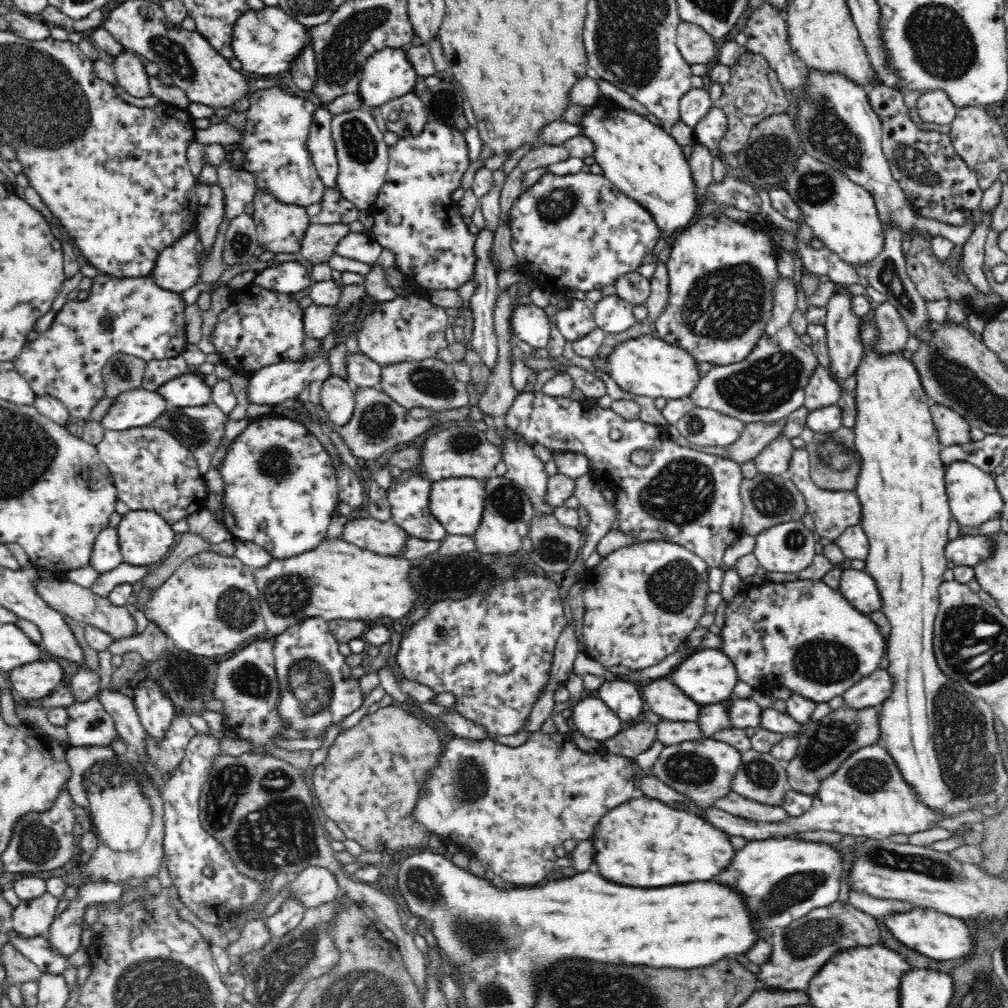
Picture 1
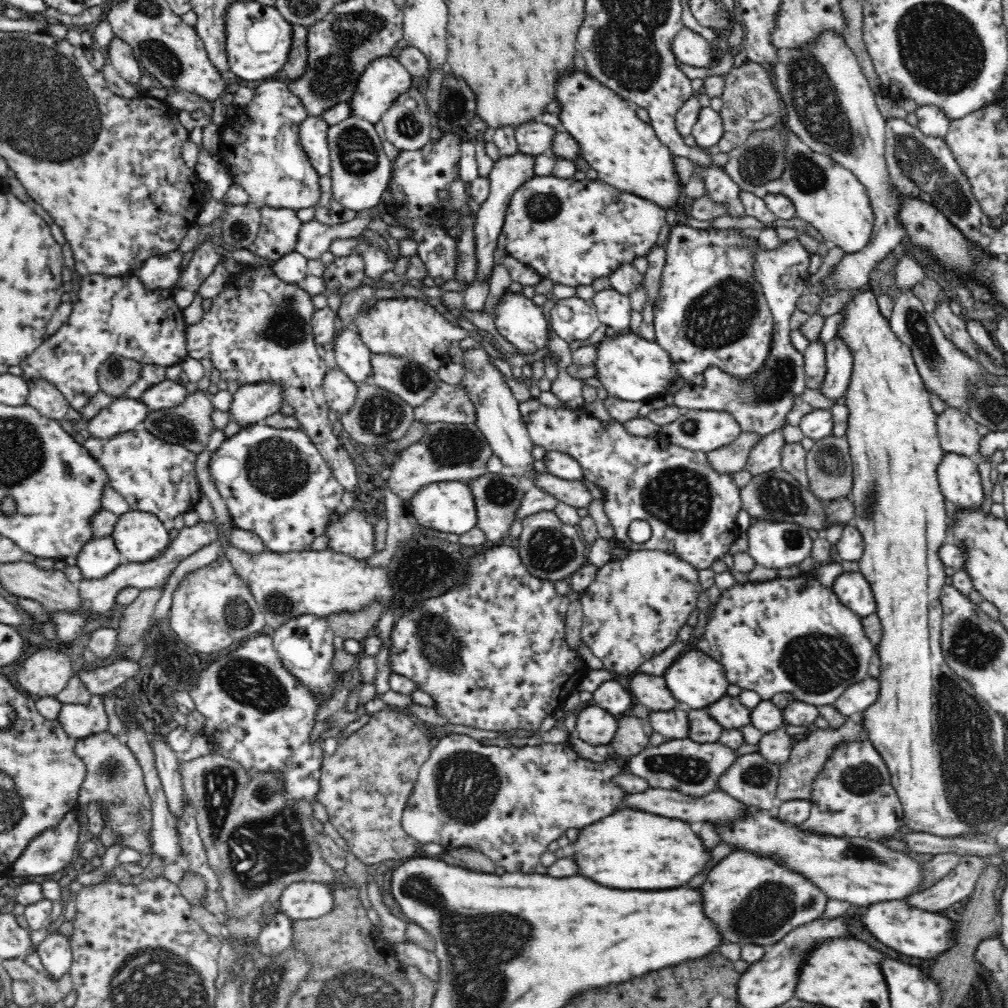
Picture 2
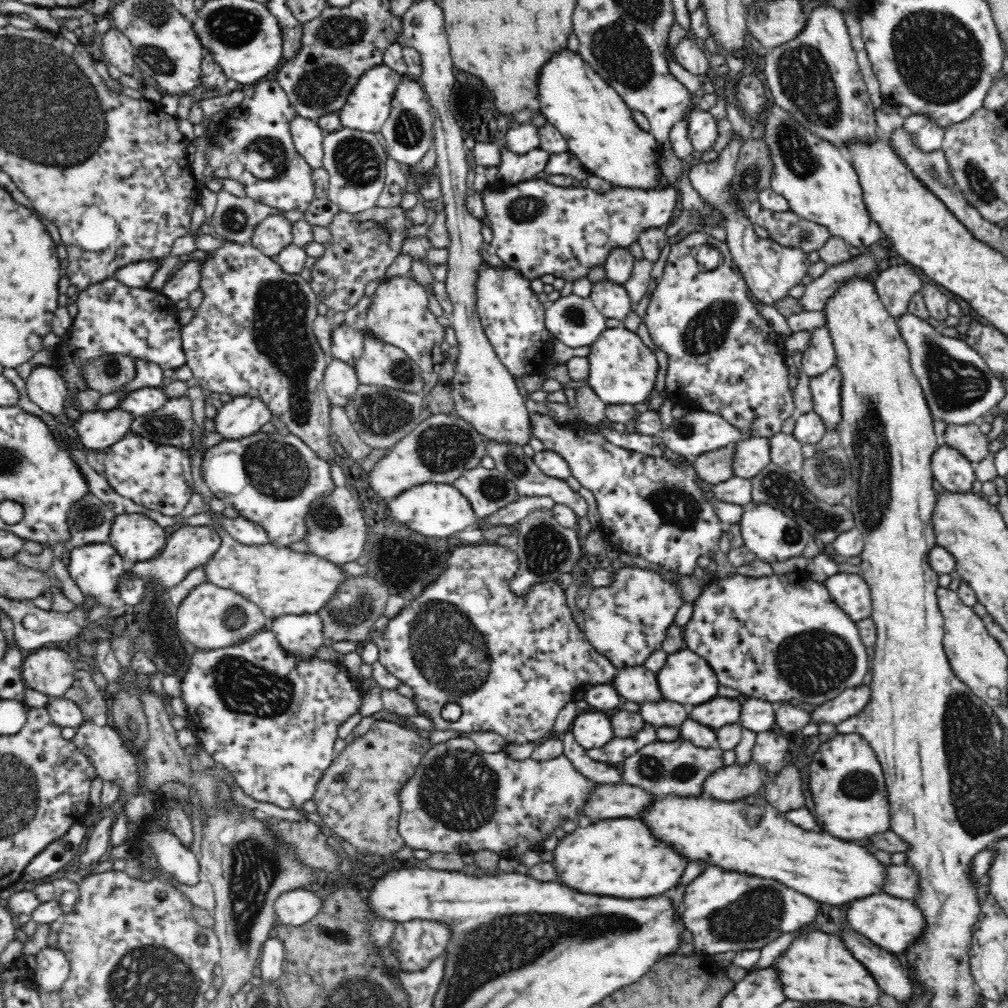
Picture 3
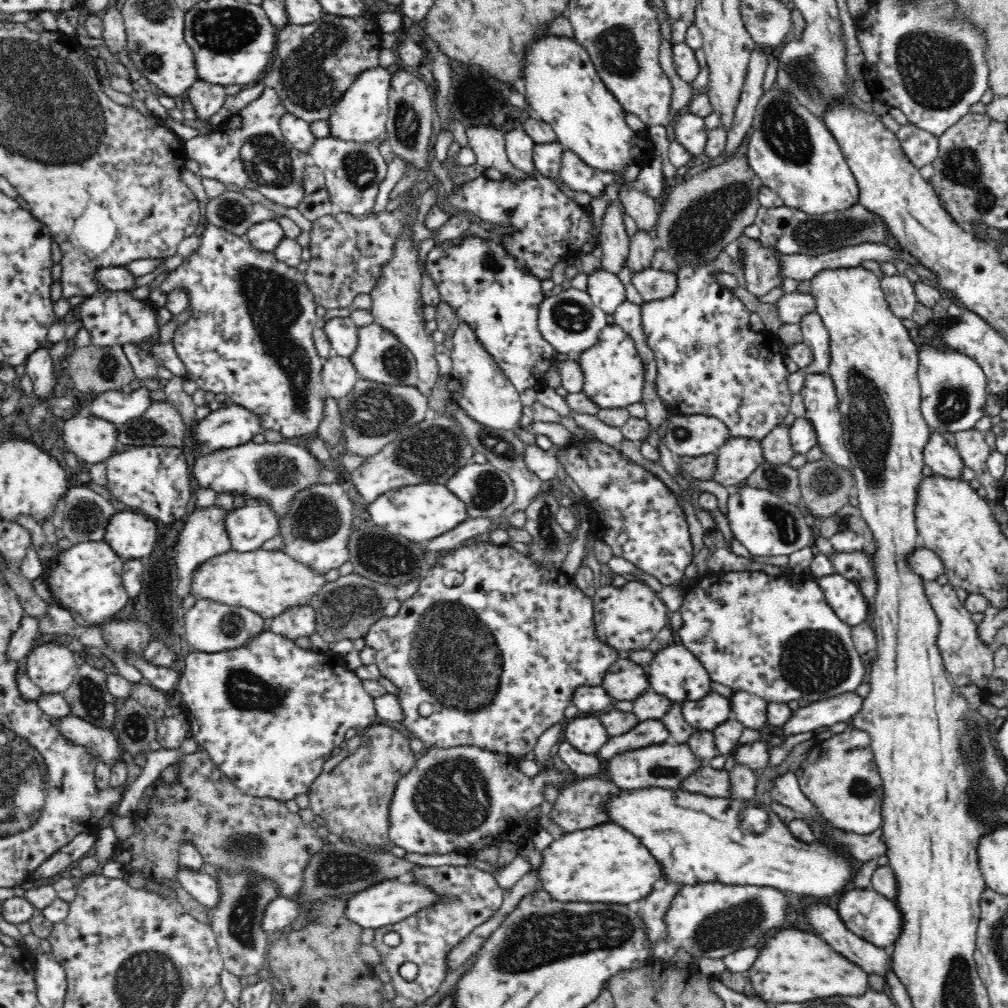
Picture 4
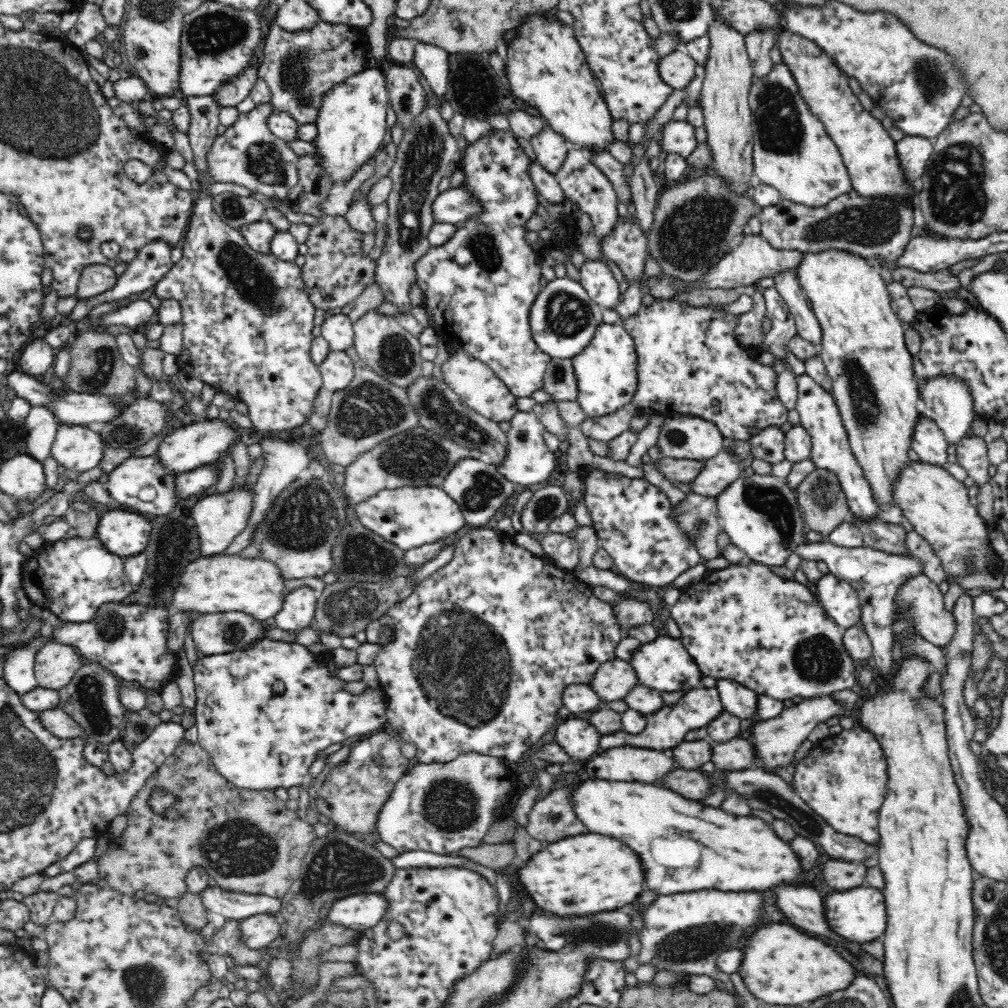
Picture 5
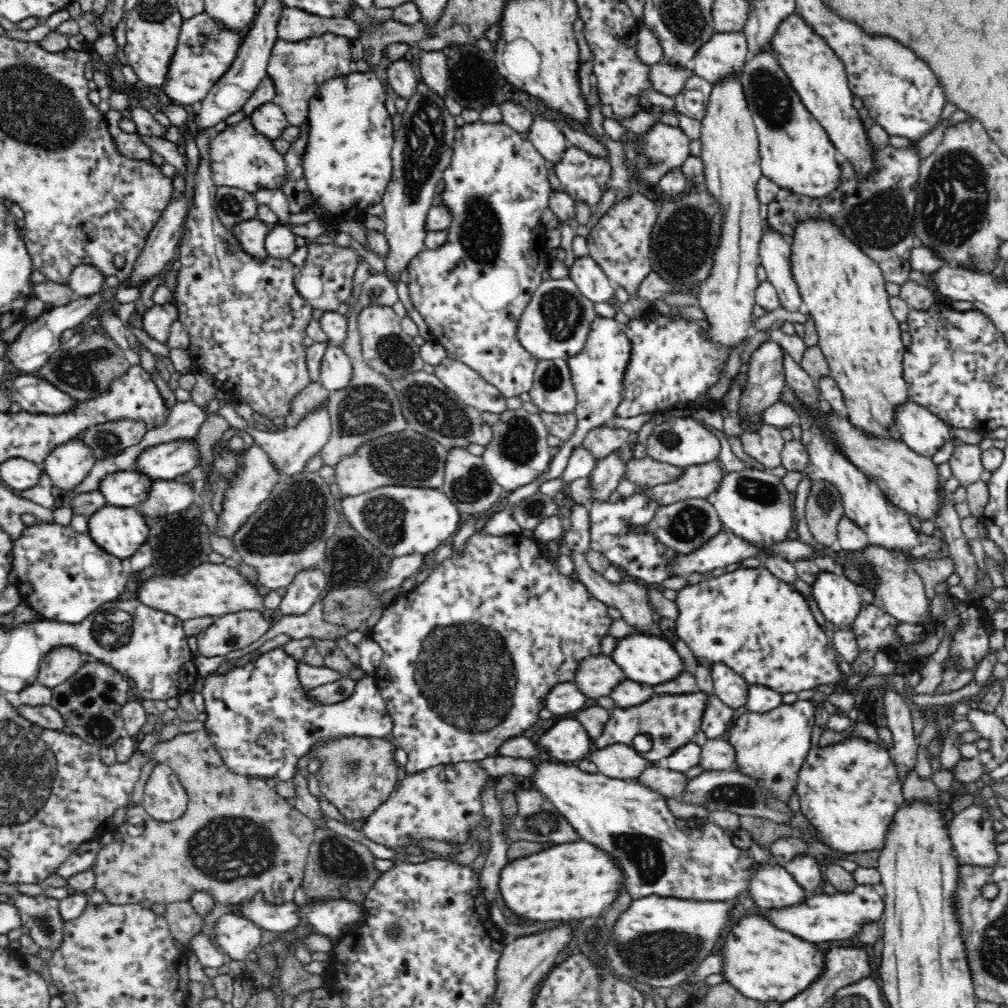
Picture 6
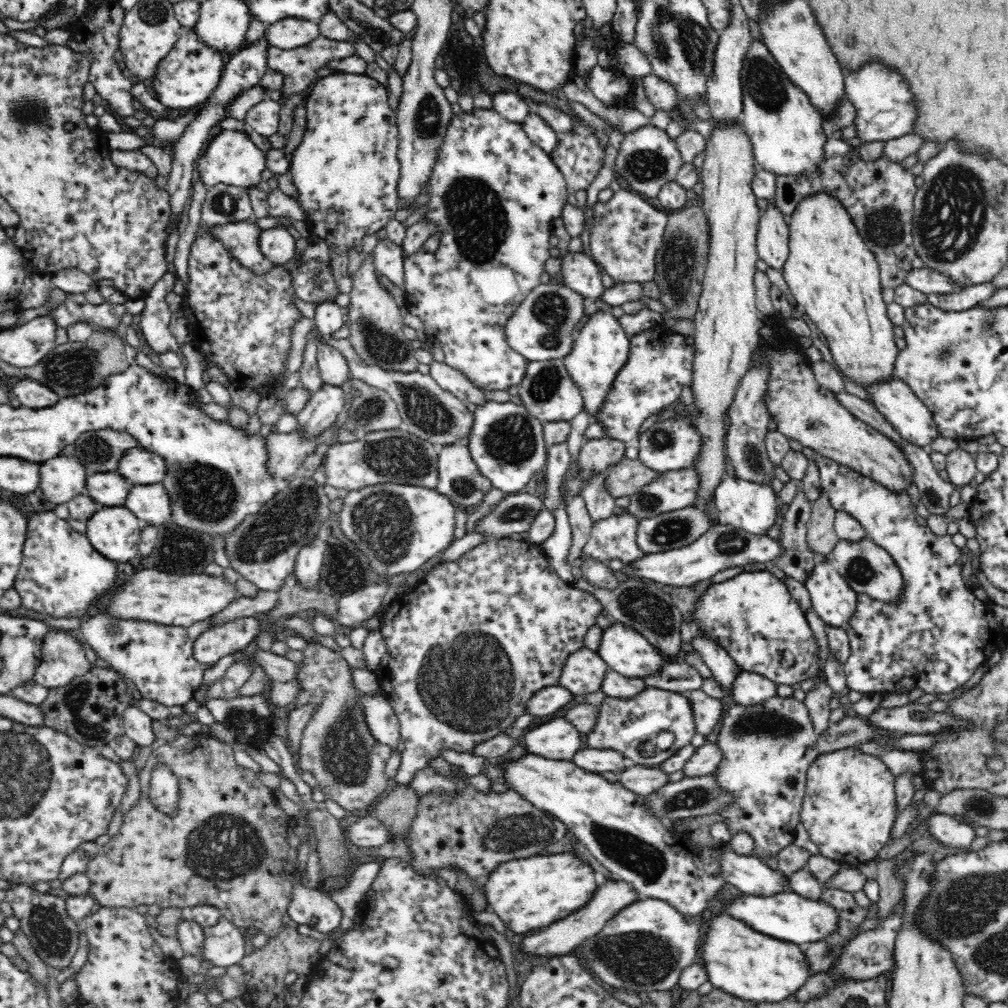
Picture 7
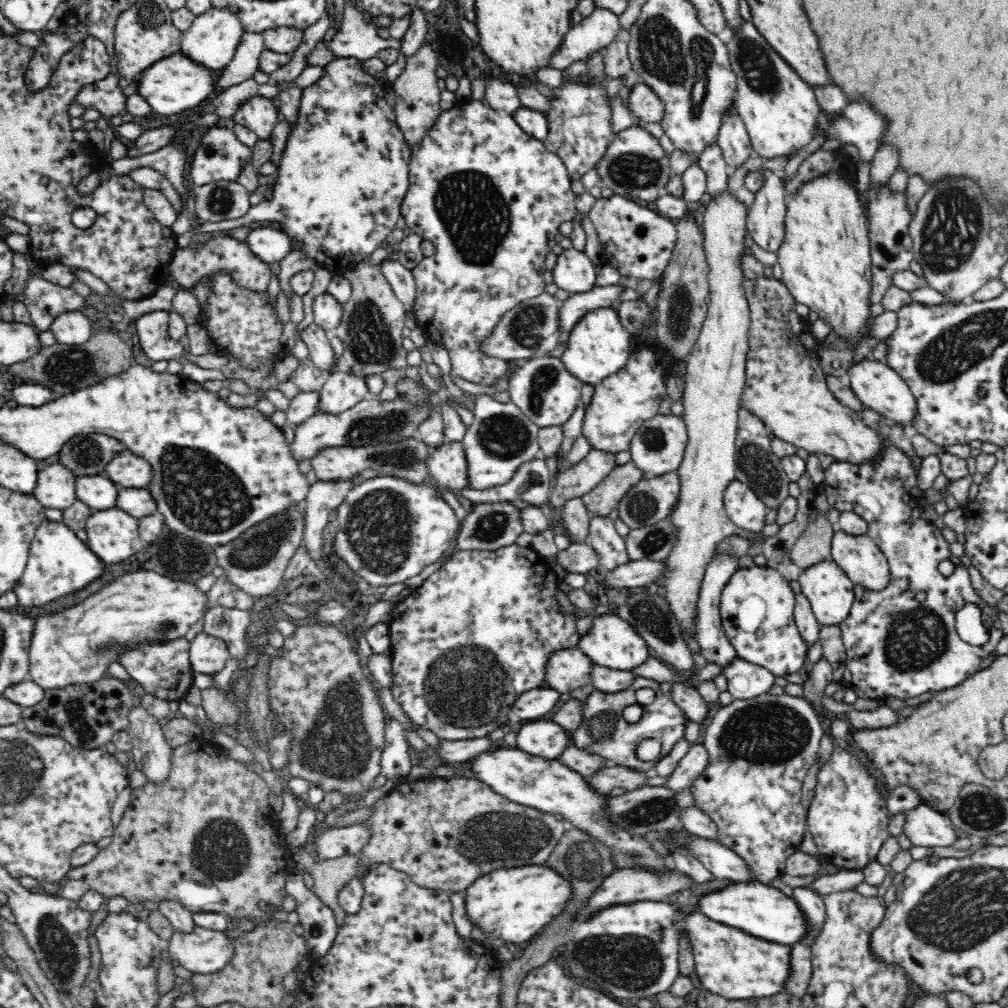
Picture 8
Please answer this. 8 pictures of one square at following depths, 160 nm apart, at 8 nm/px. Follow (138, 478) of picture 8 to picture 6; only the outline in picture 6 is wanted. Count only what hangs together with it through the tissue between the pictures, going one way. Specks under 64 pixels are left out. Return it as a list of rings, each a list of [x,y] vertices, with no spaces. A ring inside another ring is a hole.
[[[184,437],[147,448],[136,458],[135,468],[154,480],[174,480],[200,466],[199,445],[192,437]]]

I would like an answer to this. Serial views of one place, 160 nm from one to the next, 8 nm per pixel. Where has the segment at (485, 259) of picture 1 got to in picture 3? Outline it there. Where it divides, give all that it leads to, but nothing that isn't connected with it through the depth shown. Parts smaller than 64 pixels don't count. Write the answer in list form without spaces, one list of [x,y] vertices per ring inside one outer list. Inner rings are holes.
[[[504,147],[501,149],[501,161],[497,166],[497,179],[491,187],[502,191],[516,187],[516,184],[527,180],[536,179],[536,174],[540,174],[545,169],[548,155],[549,152],[540,148],[520,154]]]

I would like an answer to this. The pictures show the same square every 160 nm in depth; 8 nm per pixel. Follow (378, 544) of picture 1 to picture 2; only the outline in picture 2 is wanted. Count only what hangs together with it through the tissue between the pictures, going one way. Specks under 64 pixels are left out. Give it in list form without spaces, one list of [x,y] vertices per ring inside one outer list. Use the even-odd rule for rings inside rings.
[[[339,508],[340,518],[331,520],[326,530],[328,548],[360,558],[368,559],[377,552],[375,525],[355,509]]]

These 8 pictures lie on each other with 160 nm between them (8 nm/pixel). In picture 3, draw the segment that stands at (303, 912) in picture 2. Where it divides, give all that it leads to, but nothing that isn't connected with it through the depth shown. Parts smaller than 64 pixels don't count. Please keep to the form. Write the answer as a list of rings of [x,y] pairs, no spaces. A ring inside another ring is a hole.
[[[295,888],[283,892],[275,902],[277,923],[300,926],[310,922],[323,907],[323,900],[310,889]]]

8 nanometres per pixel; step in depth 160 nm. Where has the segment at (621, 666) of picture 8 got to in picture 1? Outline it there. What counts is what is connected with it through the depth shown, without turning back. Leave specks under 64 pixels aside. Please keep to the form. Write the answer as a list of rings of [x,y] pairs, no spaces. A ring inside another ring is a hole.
[[[720,648],[697,650],[682,659],[682,664],[678,665],[666,678],[672,680],[676,686],[680,686],[688,696],[692,696],[694,700],[698,700],[704,705],[724,700],[728,696],[731,698],[733,696],[732,690],[739,681],[737,669],[732,663],[732,659],[728,653],[720,651]]]

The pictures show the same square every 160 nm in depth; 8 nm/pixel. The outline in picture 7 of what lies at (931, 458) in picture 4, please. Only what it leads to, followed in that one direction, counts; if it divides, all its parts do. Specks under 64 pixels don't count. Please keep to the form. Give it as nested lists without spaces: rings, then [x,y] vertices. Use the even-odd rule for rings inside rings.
[[[892,378],[887,383],[873,387],[870,391],[870,400],[880,414],[893,426],[893,430],[901,436],[906,443],[915,444],[918,448],[929,451],[929,446],[940,438],[940,431],[937,427],[932,411],[910,390],[910,387],[898,378]]]

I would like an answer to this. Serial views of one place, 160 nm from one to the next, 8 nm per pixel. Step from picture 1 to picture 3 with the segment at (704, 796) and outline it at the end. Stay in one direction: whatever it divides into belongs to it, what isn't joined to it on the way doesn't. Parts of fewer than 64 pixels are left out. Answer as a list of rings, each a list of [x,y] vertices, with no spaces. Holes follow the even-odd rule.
[[[686,739],[672,742],[654,741],[632,753],[623,765],[622,777],[629,785],[639,786],[658,797],[675,795],[680,797],[703,796],[702,788],[708,776],[724,766],[724,750],[718,747],[701,747]]]

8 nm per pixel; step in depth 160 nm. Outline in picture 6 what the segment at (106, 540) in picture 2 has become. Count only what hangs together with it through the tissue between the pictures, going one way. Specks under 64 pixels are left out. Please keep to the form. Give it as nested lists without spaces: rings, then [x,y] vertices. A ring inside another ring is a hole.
[[[37,521],[37,523],[32,526],[26,525],[25,532],[20,536],[19,540],[14,542],[13,559],[13,567],[17,572],[17,587],[21,599],[28,607],[34,609],[34,611],[40,613],[40,615],[43,615],[45,619],[56,621],[58,624],[76,624],[82,622],[82,620],[87,619],[87,617],[92,615],[92,612],[95,612],[100,606],[117,600],[118,596],[122,596],[124,590],[126,590],[126,584],[128,584],[128,574],[126,574],[124,568],[122,568],[122,562],[124,562],[124,564],[126,564],[126,562],[103,550],[89,536],[88,531],[80,534],[80,532],[75,532],[70,525],[64,527],[55,522],[52,522],[52,524],[44,524],[41,521]]]

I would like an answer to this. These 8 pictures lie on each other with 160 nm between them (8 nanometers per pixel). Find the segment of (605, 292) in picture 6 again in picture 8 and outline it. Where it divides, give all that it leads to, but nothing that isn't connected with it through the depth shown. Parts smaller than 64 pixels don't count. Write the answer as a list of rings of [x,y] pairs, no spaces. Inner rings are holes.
[[[574,247],[564,249],[557,255],[551,271],[553,282],[570,294],[588,292],[596,286],[596,266],[584,251]]]

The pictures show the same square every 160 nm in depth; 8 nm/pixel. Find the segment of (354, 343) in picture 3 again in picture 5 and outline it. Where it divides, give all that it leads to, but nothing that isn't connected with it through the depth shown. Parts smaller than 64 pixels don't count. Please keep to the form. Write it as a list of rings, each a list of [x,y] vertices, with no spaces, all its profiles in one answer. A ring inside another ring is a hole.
[[[339,313],[326,317],[321,324],[322,337],[329,342],[331,351],[345,351],[354,344],[354,326],[348,315]]]

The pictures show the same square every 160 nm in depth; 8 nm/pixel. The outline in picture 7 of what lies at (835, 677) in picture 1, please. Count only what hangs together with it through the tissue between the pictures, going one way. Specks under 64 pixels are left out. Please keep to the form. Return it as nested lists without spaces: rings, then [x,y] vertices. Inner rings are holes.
[[[747,569],[726,582],[710,585],[694,604],[692,624],[696,626],[697,635],[723,648],[741,671],[764,676],[777,686],[800,684],[804,680],[818,678],[823,671],[818,638],[812,632],[805,612],[787,586],[768,570],[751,572]]]

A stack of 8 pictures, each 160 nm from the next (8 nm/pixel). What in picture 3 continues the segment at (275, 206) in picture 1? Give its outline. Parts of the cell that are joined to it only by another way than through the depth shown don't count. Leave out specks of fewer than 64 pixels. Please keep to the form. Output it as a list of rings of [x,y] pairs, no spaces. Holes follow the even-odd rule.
[[[284,212],[270,213],[256,226],[250,244],[264,256],[273,258],[293,243],[292,226]]]

